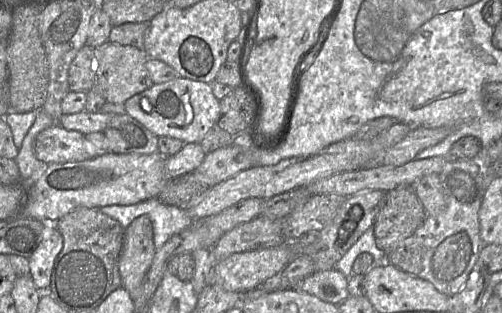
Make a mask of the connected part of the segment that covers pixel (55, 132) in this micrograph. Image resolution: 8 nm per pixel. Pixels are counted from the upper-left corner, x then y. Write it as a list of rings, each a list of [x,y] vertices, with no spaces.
[[[55,123],[38,133],[33,145],[34,154],[47,164],[84,161],[89,159],[84,138],[82,133]]]

